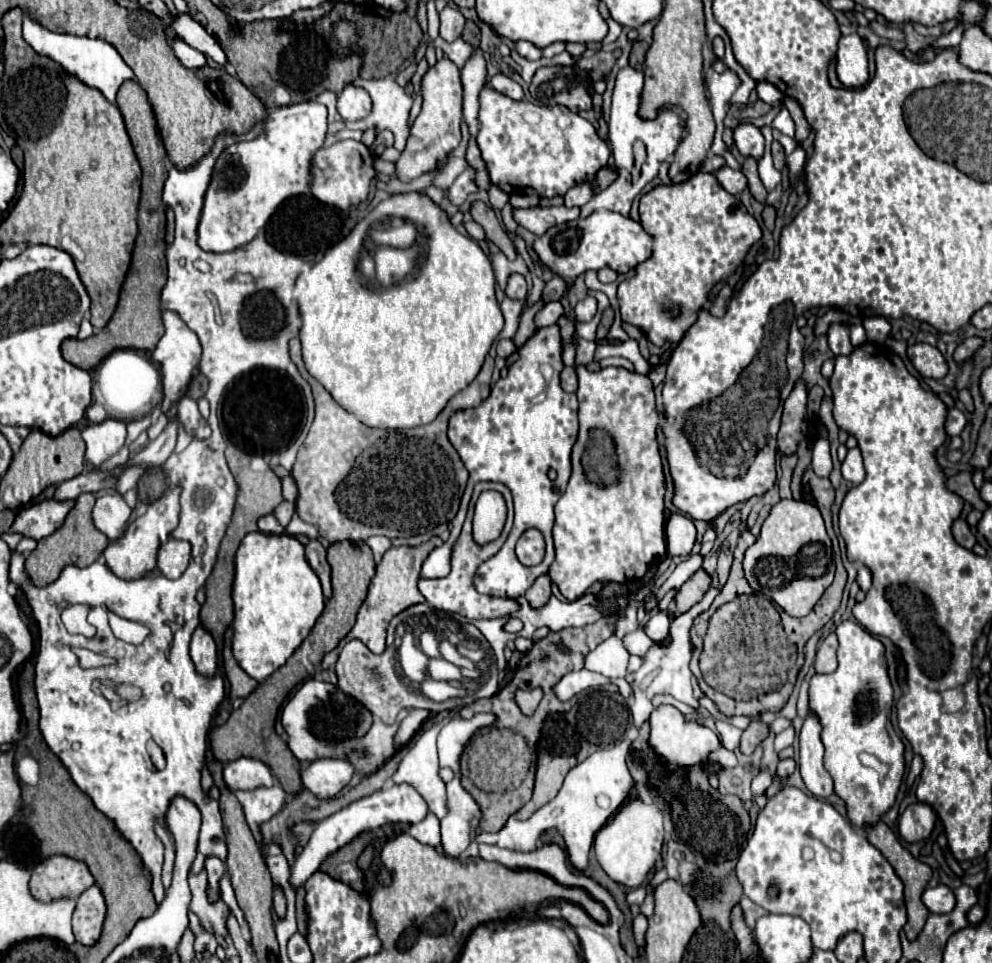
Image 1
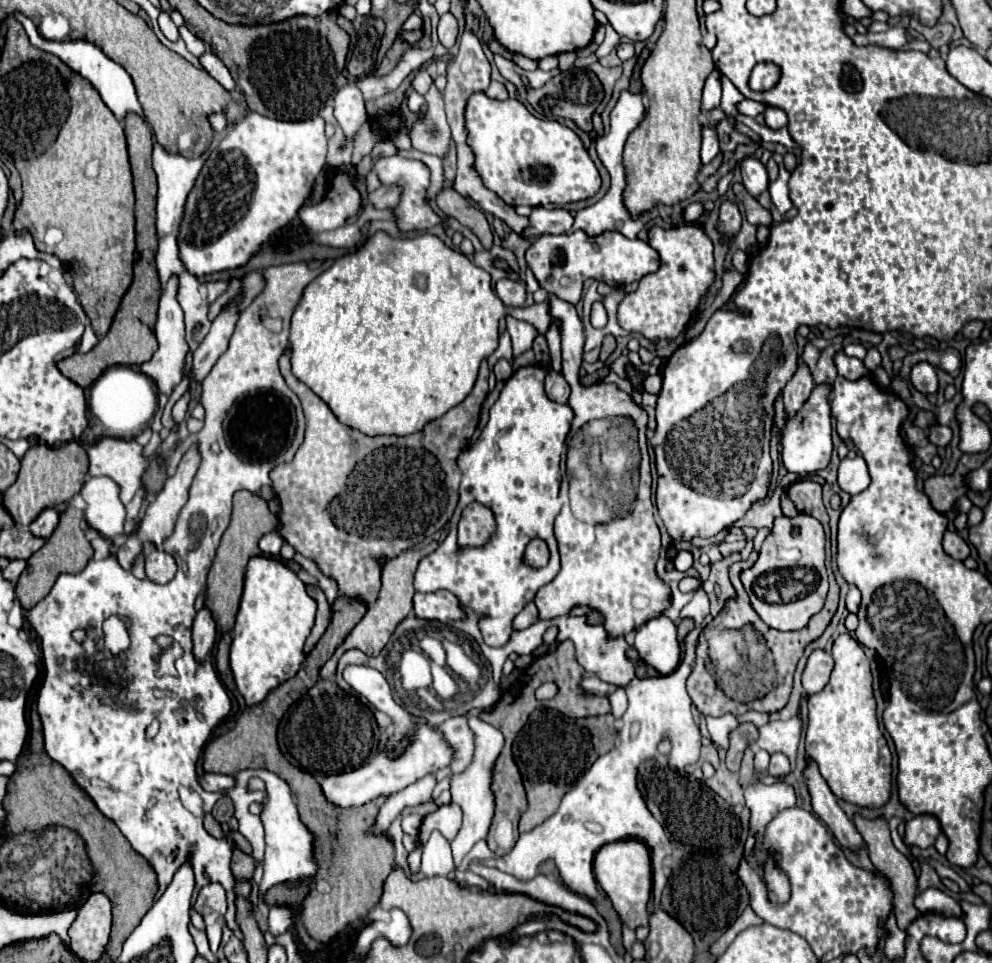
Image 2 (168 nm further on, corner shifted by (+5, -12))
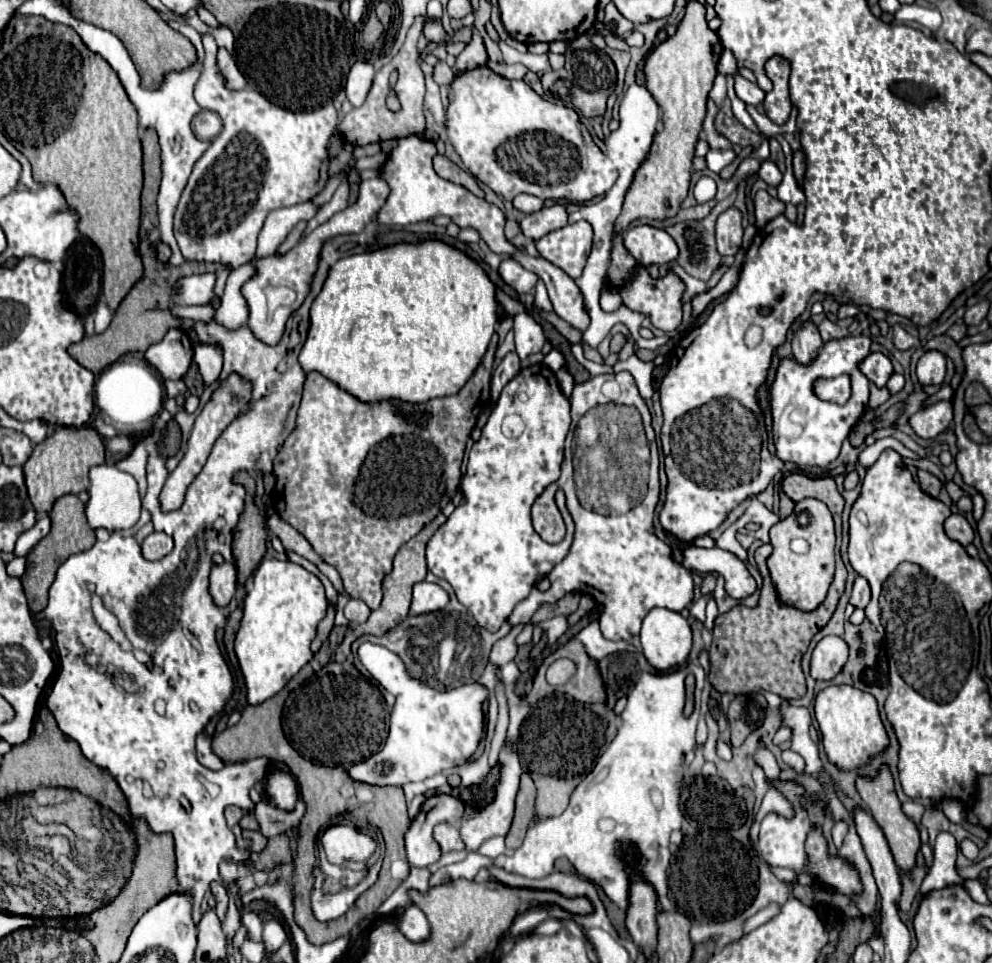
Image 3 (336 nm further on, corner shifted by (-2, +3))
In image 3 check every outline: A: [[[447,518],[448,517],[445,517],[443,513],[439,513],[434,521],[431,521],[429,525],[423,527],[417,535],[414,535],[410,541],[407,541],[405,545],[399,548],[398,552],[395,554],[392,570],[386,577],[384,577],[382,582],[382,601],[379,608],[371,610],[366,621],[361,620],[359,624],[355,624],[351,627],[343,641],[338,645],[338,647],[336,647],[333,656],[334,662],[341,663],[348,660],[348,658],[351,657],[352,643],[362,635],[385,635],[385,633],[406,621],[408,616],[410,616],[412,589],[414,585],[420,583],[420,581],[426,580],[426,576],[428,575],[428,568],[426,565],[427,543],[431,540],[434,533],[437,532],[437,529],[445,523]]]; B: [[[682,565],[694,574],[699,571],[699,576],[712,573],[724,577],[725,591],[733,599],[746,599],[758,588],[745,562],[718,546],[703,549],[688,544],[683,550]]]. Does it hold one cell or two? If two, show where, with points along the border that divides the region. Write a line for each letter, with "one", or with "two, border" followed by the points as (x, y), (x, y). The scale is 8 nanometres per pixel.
A: one
B: one

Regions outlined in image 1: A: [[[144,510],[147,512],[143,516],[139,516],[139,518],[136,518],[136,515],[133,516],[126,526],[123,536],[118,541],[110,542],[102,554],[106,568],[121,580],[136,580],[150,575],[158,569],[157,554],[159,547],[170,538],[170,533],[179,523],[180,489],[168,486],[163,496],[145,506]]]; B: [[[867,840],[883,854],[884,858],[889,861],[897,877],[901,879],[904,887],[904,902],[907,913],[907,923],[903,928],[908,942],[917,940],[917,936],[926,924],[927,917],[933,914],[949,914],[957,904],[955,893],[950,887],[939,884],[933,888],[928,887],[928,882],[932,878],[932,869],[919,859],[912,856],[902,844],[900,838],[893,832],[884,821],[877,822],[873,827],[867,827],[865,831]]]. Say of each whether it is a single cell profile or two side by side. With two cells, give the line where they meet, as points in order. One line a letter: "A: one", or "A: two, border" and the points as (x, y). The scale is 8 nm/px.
A: one
B: two, border (928, 887), (922, 892), (921, 901), (929, 913)

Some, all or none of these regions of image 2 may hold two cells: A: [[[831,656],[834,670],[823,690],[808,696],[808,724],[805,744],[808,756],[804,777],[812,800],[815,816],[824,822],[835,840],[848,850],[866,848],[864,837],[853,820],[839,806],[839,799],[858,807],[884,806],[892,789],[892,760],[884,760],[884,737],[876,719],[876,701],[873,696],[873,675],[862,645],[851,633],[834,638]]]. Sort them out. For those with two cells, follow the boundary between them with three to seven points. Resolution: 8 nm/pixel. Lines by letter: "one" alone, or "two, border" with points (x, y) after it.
A: two, border (808, 758), (816, 764), (817, 770), (829, 790), (838, 799)

